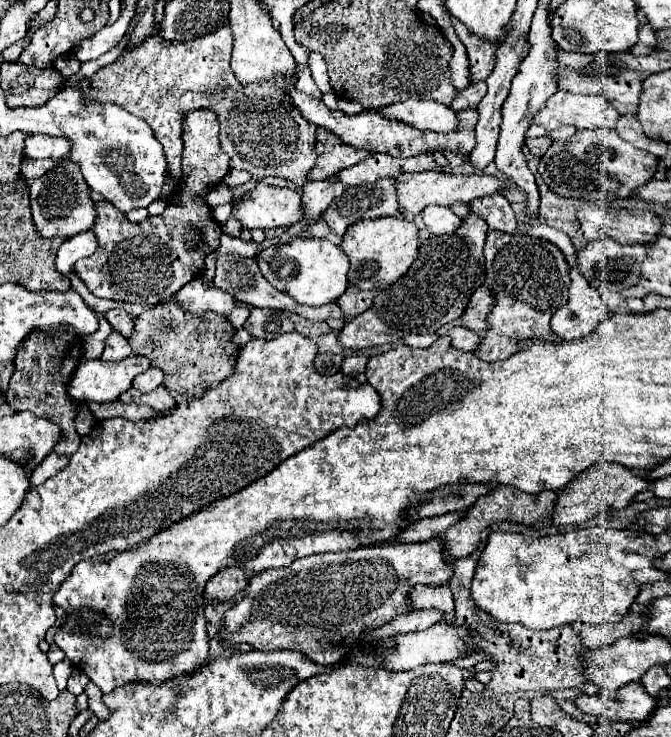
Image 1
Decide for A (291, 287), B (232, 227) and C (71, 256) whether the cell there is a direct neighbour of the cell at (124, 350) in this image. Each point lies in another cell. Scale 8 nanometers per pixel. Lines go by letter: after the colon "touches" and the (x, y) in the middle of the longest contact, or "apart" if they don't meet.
A: apart
B: apart
C: apart

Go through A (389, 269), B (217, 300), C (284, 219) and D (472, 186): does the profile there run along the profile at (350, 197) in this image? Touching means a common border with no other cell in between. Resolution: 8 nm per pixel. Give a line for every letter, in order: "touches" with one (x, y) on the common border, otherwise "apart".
A: touches (369, 219)
B: apart
C: apart
D: touches (396, 197)

